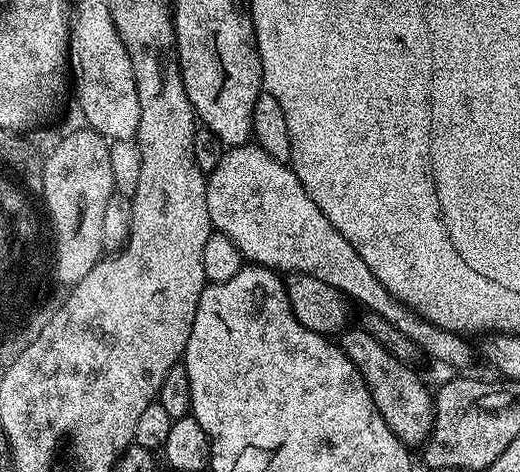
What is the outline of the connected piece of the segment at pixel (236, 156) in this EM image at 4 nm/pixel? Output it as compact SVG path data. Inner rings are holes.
M246 144L226 149L222 153L219 164L205 179L205 195L207 196L207 212L213 221L213 228L216 233L227 236L235 248L239 248L242 259L250 263L265 266L268 270L284 272L285 274L310 274L315 276L315 280L323 280L323 284L331 284L340 294L344 294L346 299L358 302L358 307L379 312L387 324L391 324L407 340L411 340L417 345L418 351L422 355L426 354L429 358L434 358L437 362L443 362L447 366L463 366L471 360L471 350L462 335L451 333L449 330L439 328L431 324L425 318L418 316L411 308L407 308L363 264L363 256L343 240L343 236L319 212L319 208L307 196L303 184L293 175L292 169L288 165L276 162L267 152L263 152L261 147L256 144Z

